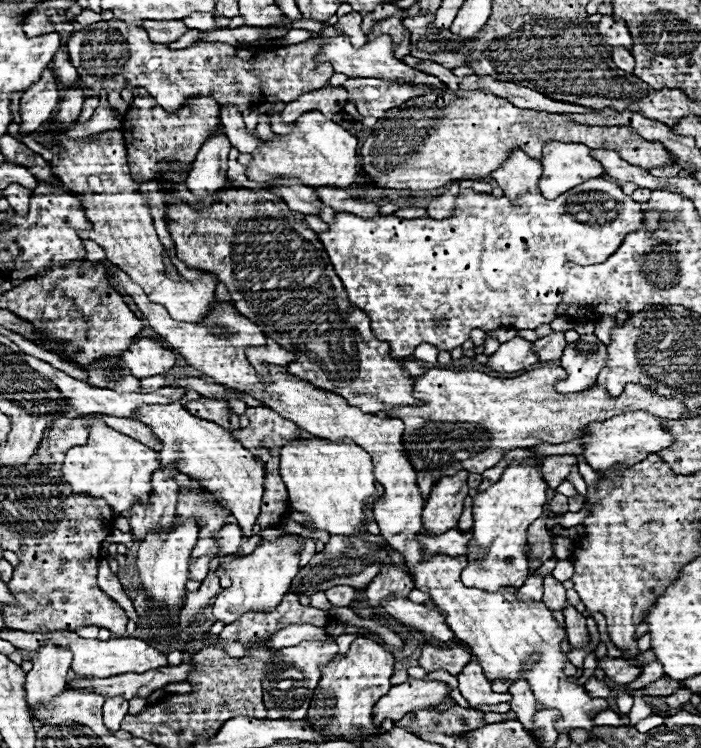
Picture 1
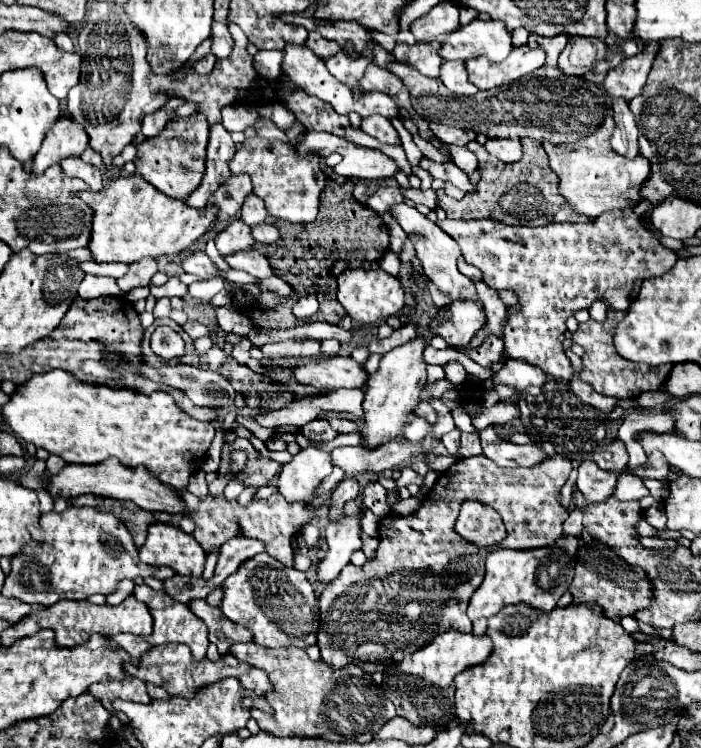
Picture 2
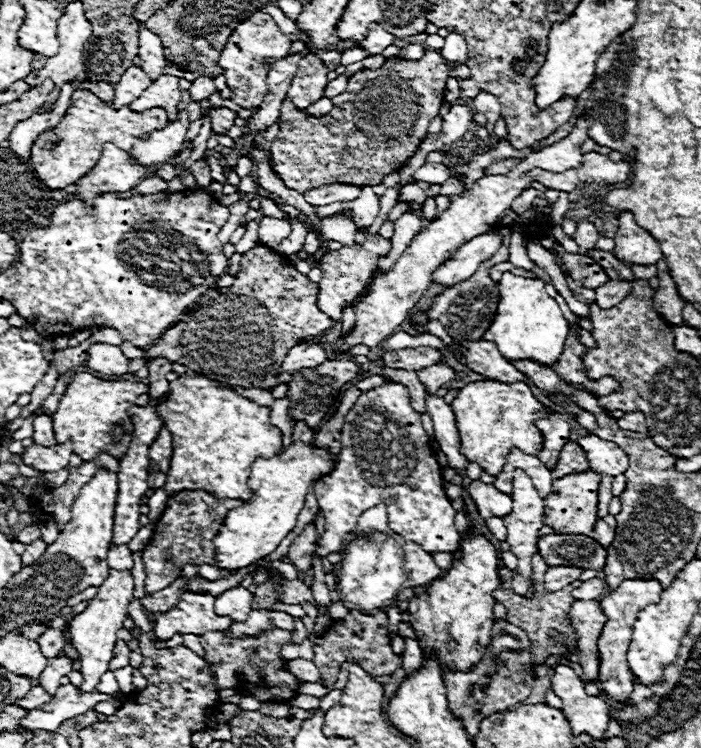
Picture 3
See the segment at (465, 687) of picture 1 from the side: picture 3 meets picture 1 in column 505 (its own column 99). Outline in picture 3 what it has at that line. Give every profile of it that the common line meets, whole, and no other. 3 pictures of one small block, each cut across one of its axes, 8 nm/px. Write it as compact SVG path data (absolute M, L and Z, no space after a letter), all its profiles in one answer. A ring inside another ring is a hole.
M66 684L60 686L60 690L56 692L56 696L52 696L52 702L48 702L48 706L28 712L22 718L22 726L28 730L56 730L64 720L92 710L98 702L106 702L106 694L80 694L76 686Z

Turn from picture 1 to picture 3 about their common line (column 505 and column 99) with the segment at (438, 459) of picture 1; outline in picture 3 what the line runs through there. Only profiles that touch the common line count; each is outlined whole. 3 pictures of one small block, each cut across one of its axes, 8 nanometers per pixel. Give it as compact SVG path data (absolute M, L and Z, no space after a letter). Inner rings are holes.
M88 372L76 374L60 400L58 410L52 414L56 422L56 440L58 442L70 440L74 444L74 452L82 460L94 460L102 452L114 456L116 460L122 458L132 442L134 432L128 408L134 406L136 398L144 392L148 392L148 386L142 382L130 380L102 382L102 378L96 378Z

